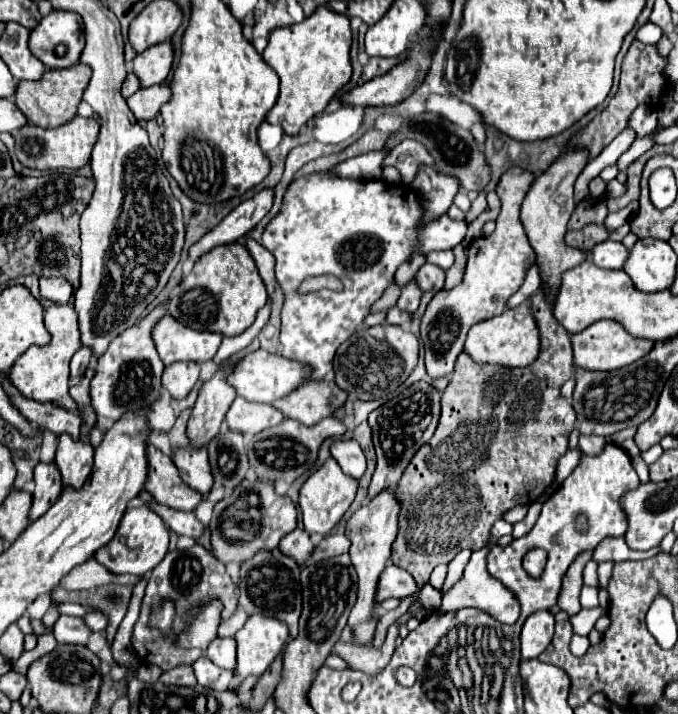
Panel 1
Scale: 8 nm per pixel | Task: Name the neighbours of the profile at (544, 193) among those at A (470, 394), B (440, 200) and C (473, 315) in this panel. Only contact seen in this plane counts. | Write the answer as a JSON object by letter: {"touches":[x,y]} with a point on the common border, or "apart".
{"A":{"touches":[547,291]},"B":"apart","C":{"touches":[523,223]}}

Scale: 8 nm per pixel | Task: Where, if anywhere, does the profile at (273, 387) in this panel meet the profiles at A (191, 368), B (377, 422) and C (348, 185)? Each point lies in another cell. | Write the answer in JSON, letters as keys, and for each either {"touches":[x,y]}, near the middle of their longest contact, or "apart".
{"A":"apart","B":"apart","C":{"touches":[297,362]}}

